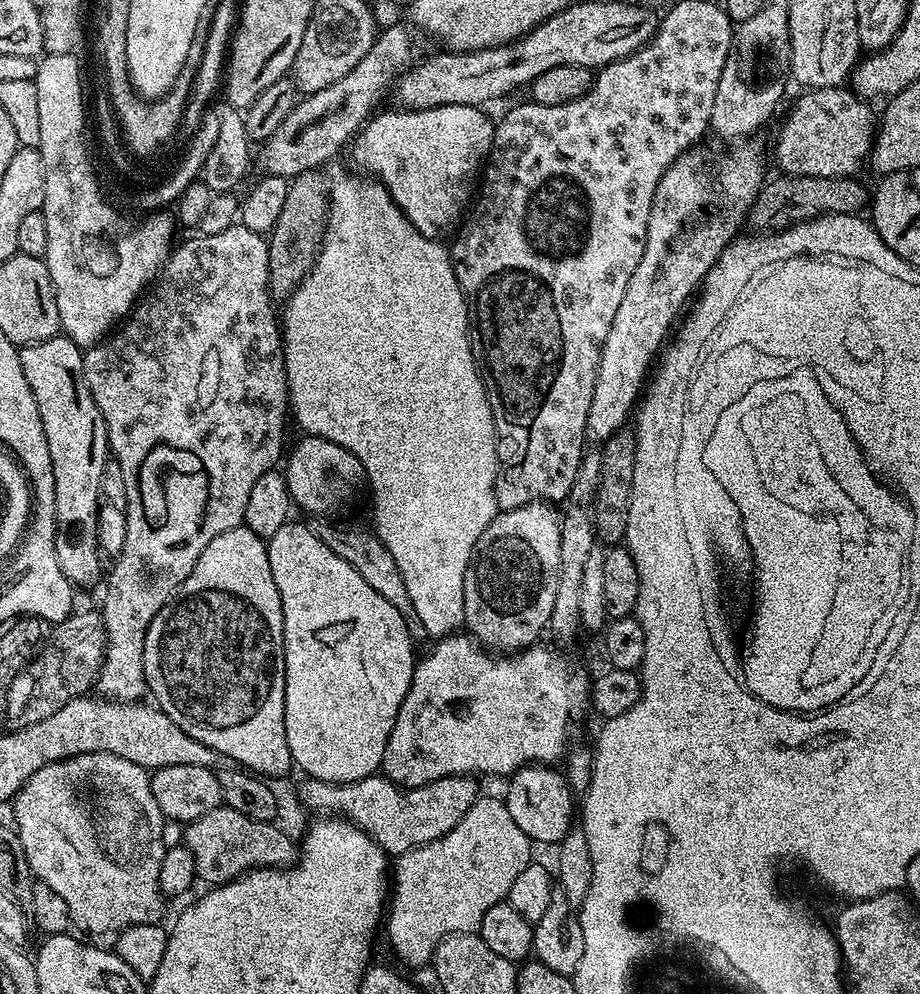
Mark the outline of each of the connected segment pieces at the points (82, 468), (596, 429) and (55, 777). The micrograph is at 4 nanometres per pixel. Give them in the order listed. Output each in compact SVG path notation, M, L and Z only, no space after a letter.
M57 334L49 338L46 342L23 345L23 347L19 349L19 353L22 370L26 374L26 382L30 382L30 390L38 402L38 414L42 414L42 430L46 430L46 442L50 446L50 462L54 466L54 506L56 507L56 553L58 554L58 566L62 566L62 574L66 574L66 578L72 585L80 586L80 584L92 584L100 576L100 548L96 545L96 532L98 533L98 517L100 515L100 483L102 482L104 465L107 464L110 459L110 449L108 447L106 422L102 418L102 414L98 410L98 406L92 397L90 386L86 382L86 374L84 373L84 352L73 340L68 339L68 337L63 334Z
M752 138L733 144L736 145L726 149L725 152L715 152L712 148L704 148L705 146L689 148L664 171L658 182L658 190L654 192L654 202L650 210L642 262L638 262L634 274L630 276L626 294L622 296L622 303L614 314L614 322L610 324L610 334L606 336L606 342L600 351L598 378L594 382L594 398L590 400L590 414L586 418L589 441L609 440L625 427L624 419L628 415L629 417L633 415L634 405L641 399L646 377L670 329L681 315L680 307L684 303L685 305L689 303L693 293L703 285L704 275L717 267L728 245L741 235L740 227L749 219L760 189L766 183L764 148L760 144L755 144Z
M91 752L81 756L72 756L68 760L59 760L53 764L42 766L42 770L34 773L20 787L20 791L14 797L15 804L14 829L20 837L21 848L24 851L29 870L39 883L50 886L50 890L54 890L54 894L58 894L58 898L62 898L62 902L66 902L68 913L75 927L80 927L84 932L108 932L111 928L119 930L130 924L154 924L161 919L159 916L164 904L159 900L161 897L158 895L158 881L162 858L166 851L166 843L164 844L166 818L160 812L158 802L152 793L152 778L149 769L138 766L126 758L118 758L109 752Z

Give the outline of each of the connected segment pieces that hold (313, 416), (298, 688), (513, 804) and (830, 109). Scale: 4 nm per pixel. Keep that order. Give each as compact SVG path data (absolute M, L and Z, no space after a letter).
M340 176L336 181L332 180L328 190L328 212L326 231L320 243L319 252L313 266L305 274L303 280L295 287L287 297L284 312L282 308L282 339L284 341L284 367L288 370L288 395L290 397L290 412L298 423L304 427L303 431L310 436L321 436L354 454L358 462L364 468L367 487L372 487L372 524L374 535L390 550L394 557L394 562L398 562L398 570L402 570L402 578L406 581L406 591L410 594L410 602L414 602L414 610L418 613L418 619L422 621L422 626L426 626L429 637L443 638L459 633L463 624L466 624L466 613L464 611L464 587L466 586L466 574L468 567L472 564L472 557L476 550L476 543L480 540L480 535L490 526L490 522L498 514L496 502L496 473L498 471L498 437L496 435L496 420L492 416L492 402L489 389L486 387L485 377L482 375L481 365L478 363L477 353L474 351L474 340L468 337L470 332L470 300L458 278L456 270L452 267L452 253L447 247L444 248L439 243L439 239L424 236L412 225L410 218L406 218L404 211L394 202L394 198L388 189L375 178L365 178L360 176Z
M289 522L267 540L268 557L270 558L270 574L274 574L274 586L278 586L278 594L282 598L282 618L284 619L284 721L286 722L286 742L290 746L292 763L301 768L305 777L313 780L325 780L328 784L352 784L367 776L379 773L384 762L386 742L394 730L394 722L398 718L398 710L410 690L412 675L418 663L418 656L412 653L414 641L406 630L406 622L402 622L402 614L350 566L350 562L342 562L326 542L322 542L311 527Z
M543 762L525 764L517 772L513 772L507 781L508 793L502 796L510 810L510 818L514 818L514 826L522 830L529 841L540 844L559 845L567 832L573 831L572 796L573 789L568 786L568 777L563 771L555 772L555 767Z
M847 87L814 88L803 93L776 136L776 164L789 176L852 178L869 159L877 121L867 103Z

